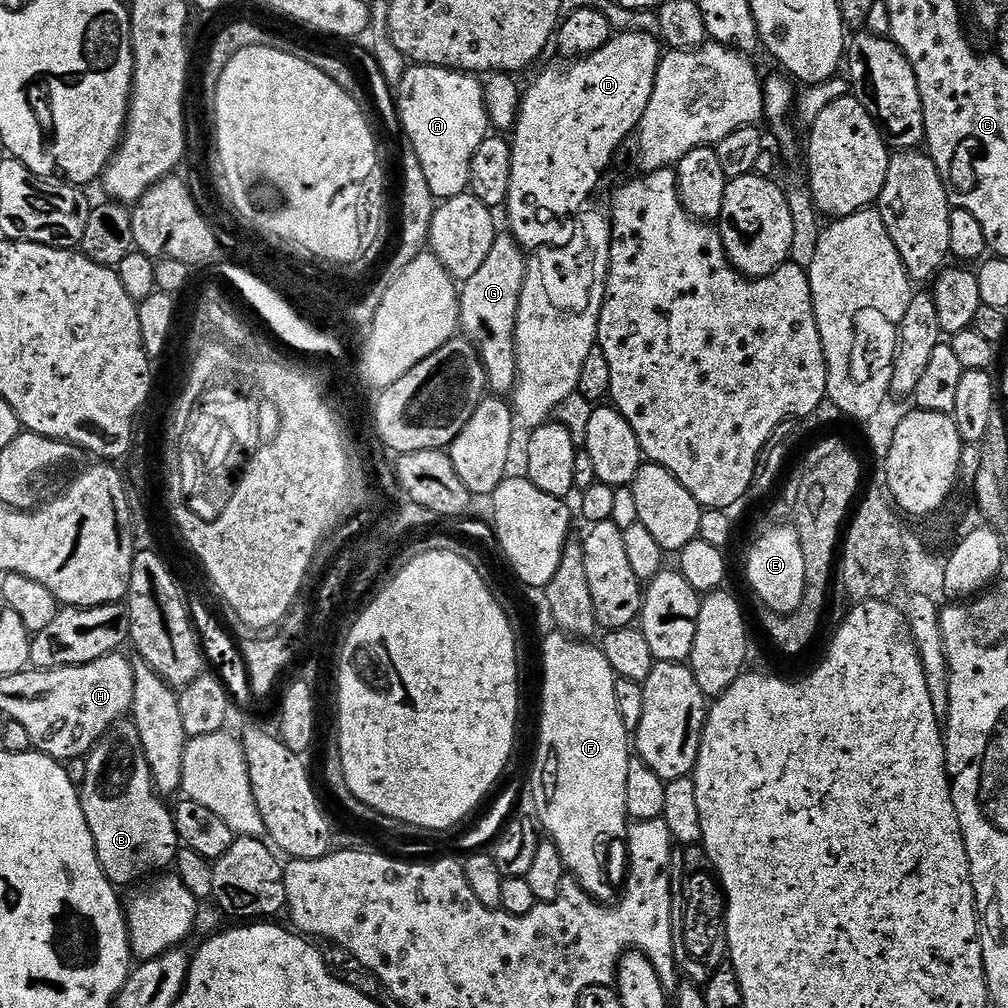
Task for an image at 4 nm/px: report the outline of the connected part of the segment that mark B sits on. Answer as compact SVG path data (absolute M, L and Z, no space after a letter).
M131 718L110 726L88 753L86 778L78 787L78 795L80 810L86 814L88 835L94 838L98 862L113 884L132 886L175 865L176 851L182 847L176 822L156 791L142 750L142 738L138 738L138 726Z

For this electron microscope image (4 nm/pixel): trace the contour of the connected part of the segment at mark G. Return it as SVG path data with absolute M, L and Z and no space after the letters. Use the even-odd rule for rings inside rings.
M498 234L486 262L474 278L463 281L459 289L460 326L463 339L476 347L484 367L487 387L495 395L504 398L516 387L516 319L518 302L522 294L524 279L528 273L525 249L520 247L511 234Z

